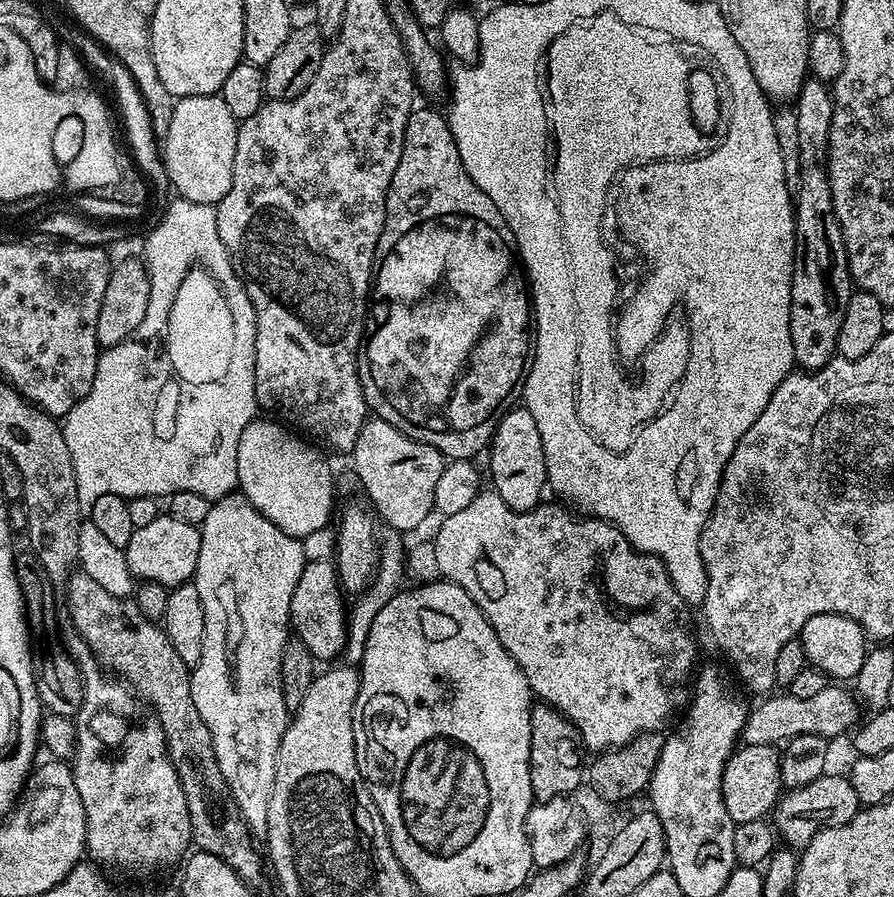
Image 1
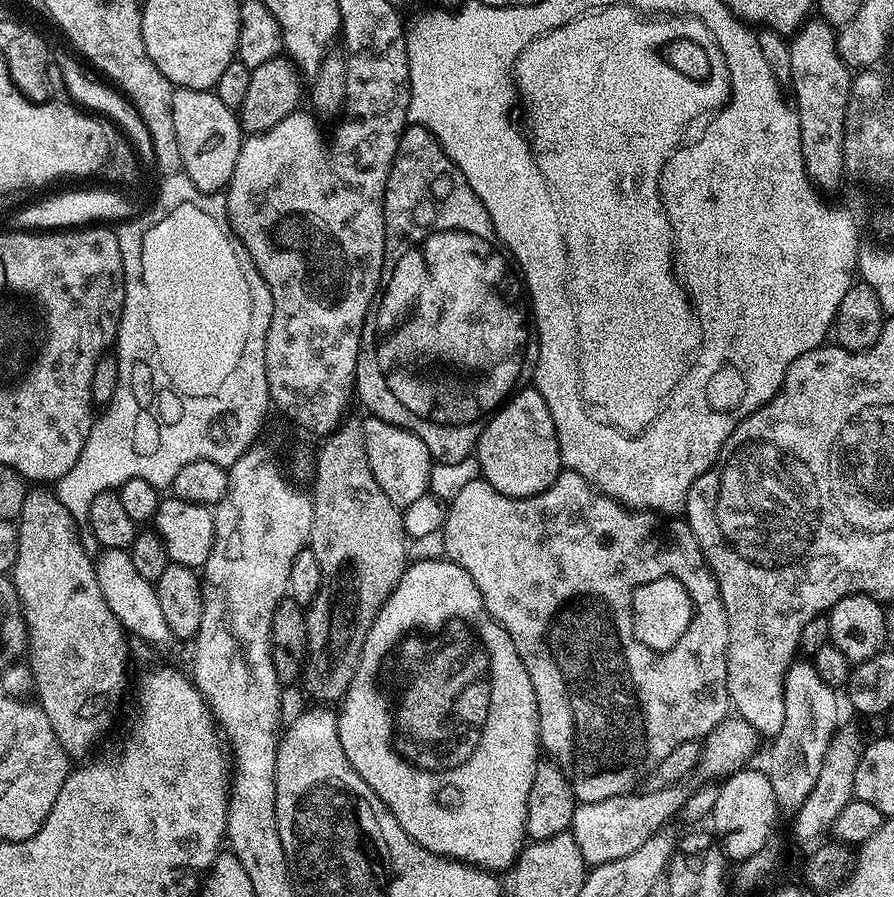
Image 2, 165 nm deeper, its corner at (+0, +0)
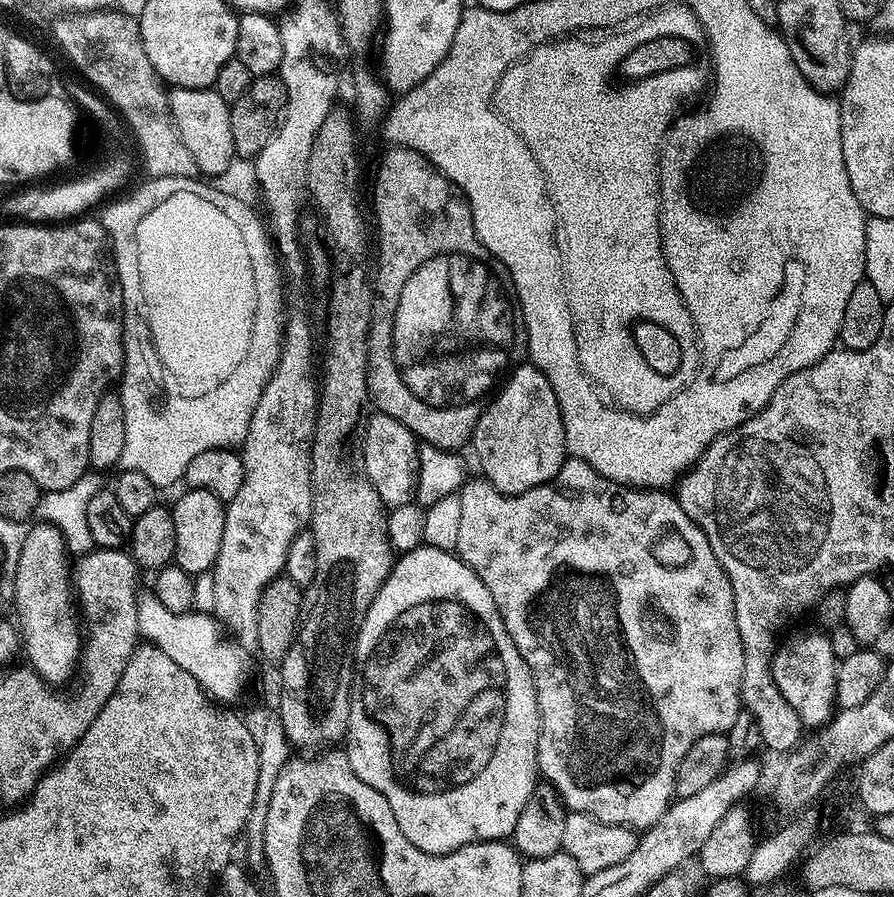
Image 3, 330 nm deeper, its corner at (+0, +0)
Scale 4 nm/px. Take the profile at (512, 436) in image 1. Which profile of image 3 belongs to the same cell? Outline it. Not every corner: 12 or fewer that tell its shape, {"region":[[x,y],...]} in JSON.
{"region":[[531,362],[510,372],[470,444],[517,496],[569,450],[558,398]]}

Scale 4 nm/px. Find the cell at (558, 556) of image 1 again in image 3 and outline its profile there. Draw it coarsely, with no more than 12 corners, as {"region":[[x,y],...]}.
{"region":[[458,491],[539,775],[633,830],[742,711],[734,590],[671,491]]}

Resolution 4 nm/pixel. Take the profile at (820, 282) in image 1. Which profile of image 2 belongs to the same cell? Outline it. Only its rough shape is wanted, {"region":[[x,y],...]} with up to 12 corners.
{"region":[[825,20],[788,49],[804,169],[814,189],[846,180],[853,73]]}

